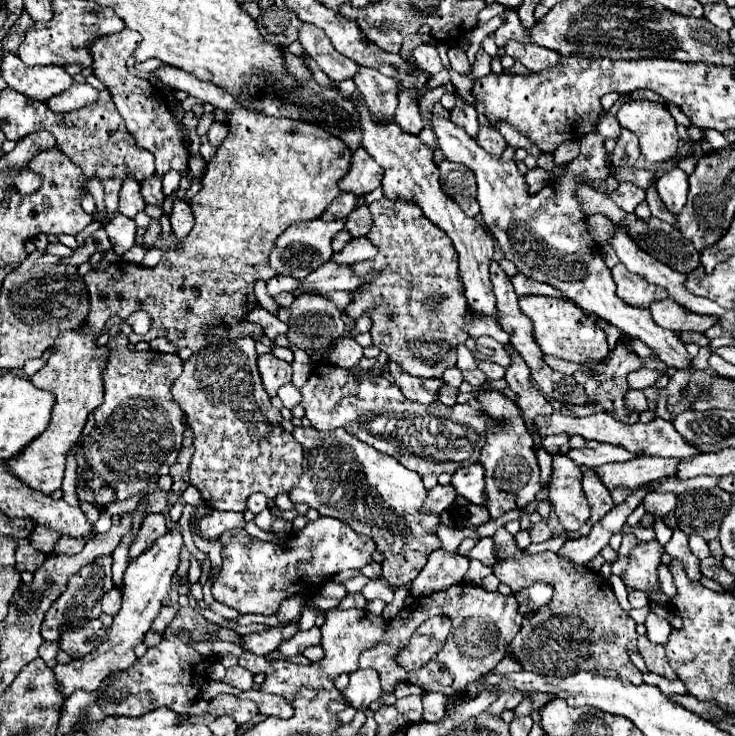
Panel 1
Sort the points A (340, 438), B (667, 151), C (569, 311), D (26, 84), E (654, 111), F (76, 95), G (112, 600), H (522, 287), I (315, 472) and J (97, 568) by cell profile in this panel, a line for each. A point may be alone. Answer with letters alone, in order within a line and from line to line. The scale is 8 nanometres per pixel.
A I
B E
C
D
F
G
H
J

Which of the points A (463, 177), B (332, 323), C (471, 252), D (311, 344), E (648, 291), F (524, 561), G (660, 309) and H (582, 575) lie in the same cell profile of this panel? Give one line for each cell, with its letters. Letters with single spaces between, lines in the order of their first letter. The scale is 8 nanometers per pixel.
A
B D
C
E
F H
G

